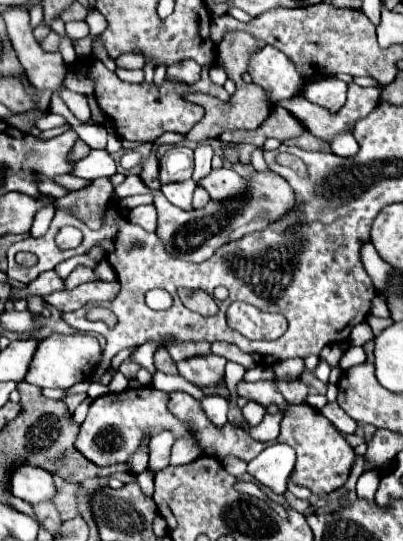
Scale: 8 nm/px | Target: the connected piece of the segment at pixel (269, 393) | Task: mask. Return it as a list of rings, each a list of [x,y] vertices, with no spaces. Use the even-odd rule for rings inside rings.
[[[274,379],[256,381],[256,383],[240,381],[240,383],[238,383],[238,395],[246,397],[248,401],[254,401],[254,403],[258,403],[258,405],[262,405],[262,407],[276,405],[282,413],[286,413],[288,407],[290,407],[290,403],[288,403],[288,401],[282,397],[282,393],[278,391]]]

